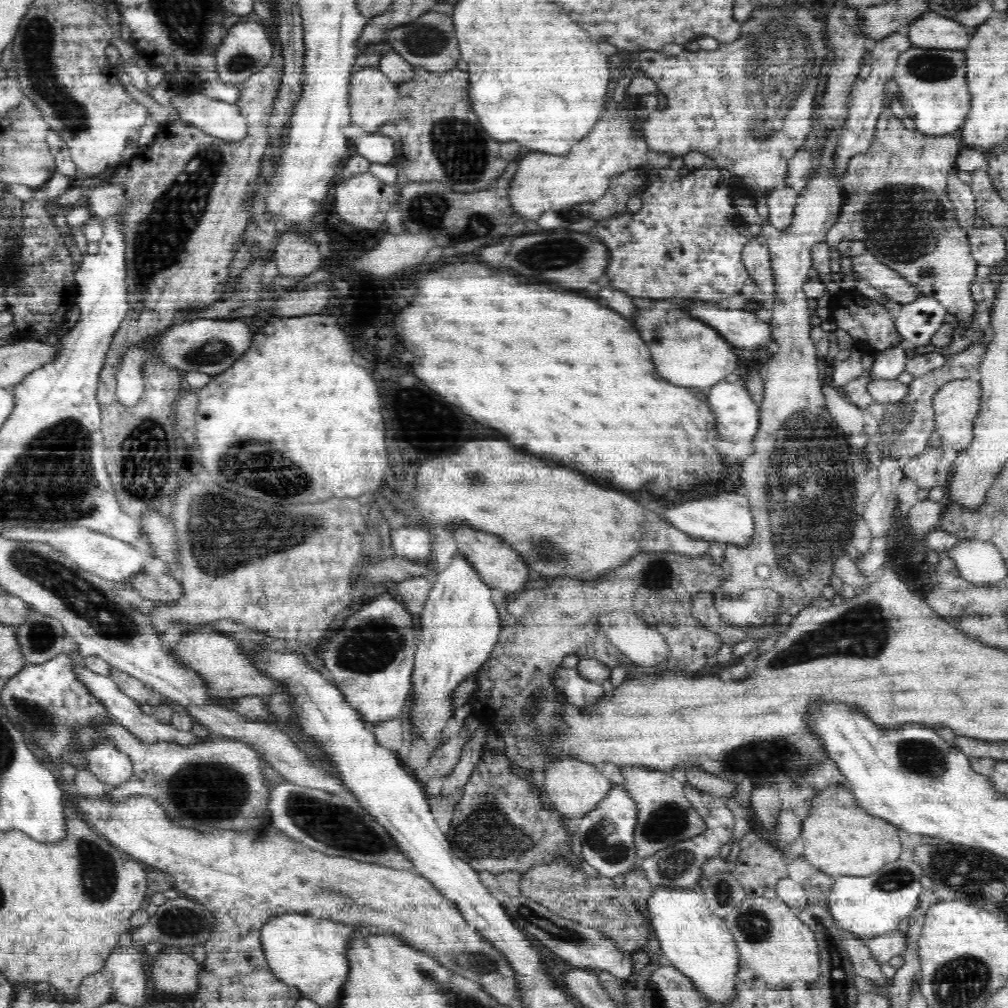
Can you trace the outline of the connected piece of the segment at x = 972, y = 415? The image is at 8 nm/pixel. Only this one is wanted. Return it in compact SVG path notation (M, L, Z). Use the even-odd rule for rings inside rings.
M977 377L951 380L942 385L933 398L935 430L942 444L950 444L956 451L964 451L973 439L973 424L980 410L981 386Z

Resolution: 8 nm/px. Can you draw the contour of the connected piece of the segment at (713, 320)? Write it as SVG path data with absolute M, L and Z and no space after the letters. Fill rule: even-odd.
M693 301L685 308L685 312L717 330L734 348L749 351L764 349L767 340L773 341L771 325L764 323L756 317L756 313L746 309L718 308L712 304Z

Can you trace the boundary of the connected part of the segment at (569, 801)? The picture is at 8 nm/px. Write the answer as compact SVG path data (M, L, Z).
M566 757L549 763L544 770L545 781L542 785L550 798L551 806L561 815L574 821L589 813L598 806L598 802L606 798L613 786L600 769L600 766L588 764L576 758Z

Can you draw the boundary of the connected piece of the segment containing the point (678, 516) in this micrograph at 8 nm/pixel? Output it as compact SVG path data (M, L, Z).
M720 492L716 496L706 496L698 500L684 500L678 504L664 504L663 520L695 539L735 544L741 547L749 545L754 534L754 510L747 497L732 492Z

